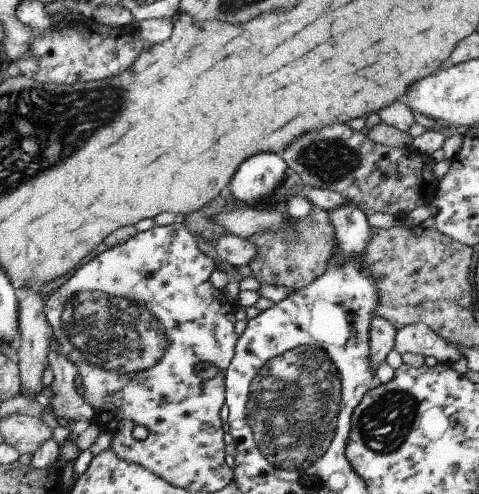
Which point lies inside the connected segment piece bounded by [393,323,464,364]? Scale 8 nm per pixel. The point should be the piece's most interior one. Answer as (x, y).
(418, 338)

